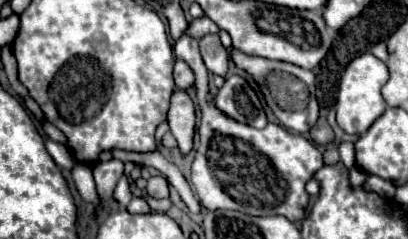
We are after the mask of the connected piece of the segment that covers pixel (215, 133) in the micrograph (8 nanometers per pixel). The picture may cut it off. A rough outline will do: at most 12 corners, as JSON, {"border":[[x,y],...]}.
{"border":[[198,41],[174,45],[202,111],[192,185],[208,211],[302,221],[324,165],[276,123],[228,117]]}

